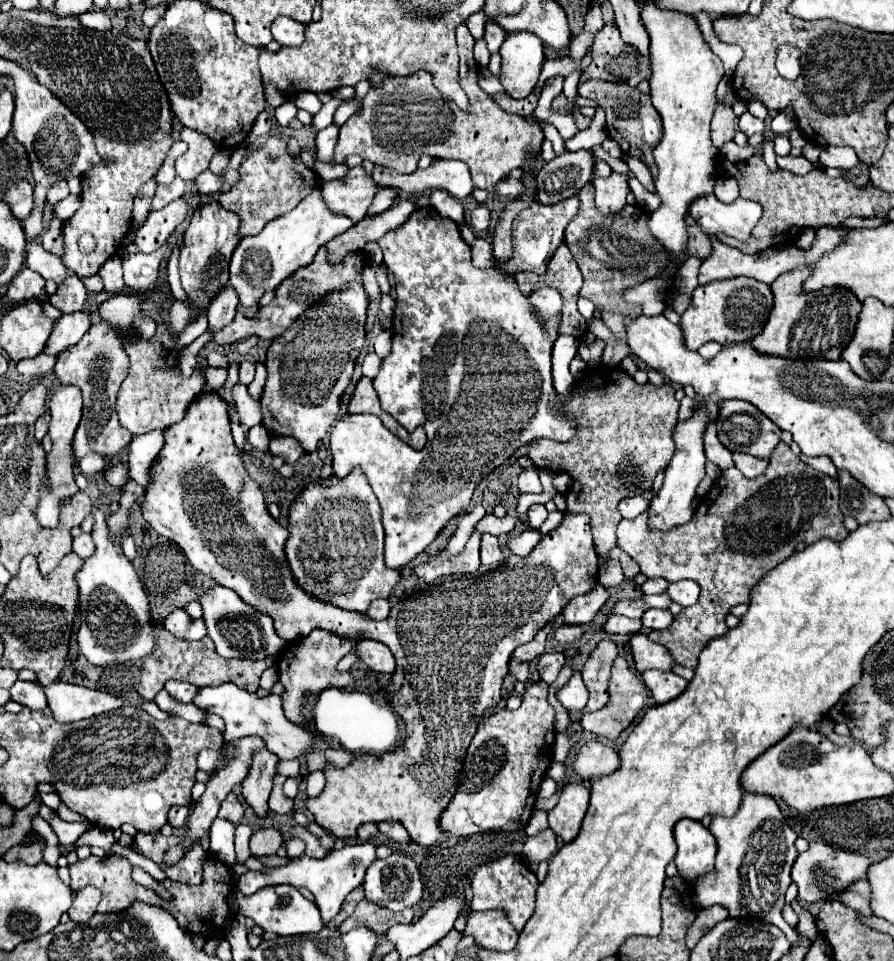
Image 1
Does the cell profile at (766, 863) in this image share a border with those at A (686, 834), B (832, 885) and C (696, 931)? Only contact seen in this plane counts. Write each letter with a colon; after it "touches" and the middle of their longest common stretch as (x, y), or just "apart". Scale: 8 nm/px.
A: touches (714, 858)
B: touches (792, 866)
C: touches (715, 905)

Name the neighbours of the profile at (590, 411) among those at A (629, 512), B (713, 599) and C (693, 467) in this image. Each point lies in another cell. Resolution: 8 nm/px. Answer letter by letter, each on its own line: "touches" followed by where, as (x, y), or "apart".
A: touches (623, 498)
B: touches (616, 530)
C: touches (673, 444)

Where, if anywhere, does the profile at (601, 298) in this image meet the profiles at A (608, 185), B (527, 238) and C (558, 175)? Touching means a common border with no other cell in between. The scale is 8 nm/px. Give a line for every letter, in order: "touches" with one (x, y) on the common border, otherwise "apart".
A: touches (597, 207)
B: touches (571, 219)
C: touches (583, 186)

